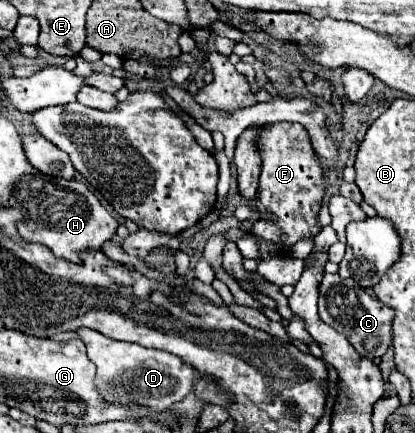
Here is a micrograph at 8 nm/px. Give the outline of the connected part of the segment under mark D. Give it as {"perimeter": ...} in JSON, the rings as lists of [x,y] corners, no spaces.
{"perimeter":[[[80,328],[78,330],[80,340],[86,344],[88,358],[96,364],[96,380],[98,390],[106,402],[118,402],[118,404],[142,404],[150,410],[164,412],[168,410],[174,402],[184,400],[190,392],[194,392],[198,398],[218,404],[218,406],[228,406],[230,396],[222,394],[218,390],[216,380],[212,378],[200,378],[198,372],[190,370],[188,364],[184,364],[178,356],[154,350],[154,348],[144,348],[140,344],[130,344],[130,342],[118,342],[112,340],[100,332],[94,332],[90,328]]]}

